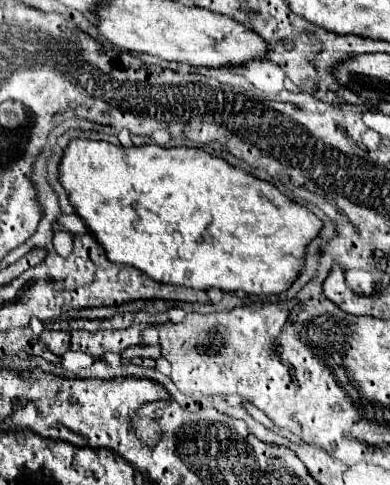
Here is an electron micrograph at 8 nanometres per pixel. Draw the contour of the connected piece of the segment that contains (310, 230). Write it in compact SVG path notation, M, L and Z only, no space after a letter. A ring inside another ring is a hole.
M73 139L63 153L63 159L59 165L59 177L61 177L63 187L69 193L69 201L73 203L77 215L81 219L85 219L87 227L93 231L99 245L105 249L109 261L137 267L143 273L147 273L151 279L161 281L161 283L171 283L171 285L183 285L183 287L193 287L193 289L217 287L221 291L243 291L247 295L281 295L291 287L291 283L297 281L297 277L305 265L305 259L303 259L305 249L323 229L323 221L317 215L313 215L307 207L291 201L273 183L263 181L263 179L259 179L239 167L229 165L225 159L209 155L203 149L195 149L195 147L163 149L159 145L143 145L143 147L123 149L117 145L105 143L105 141Z

